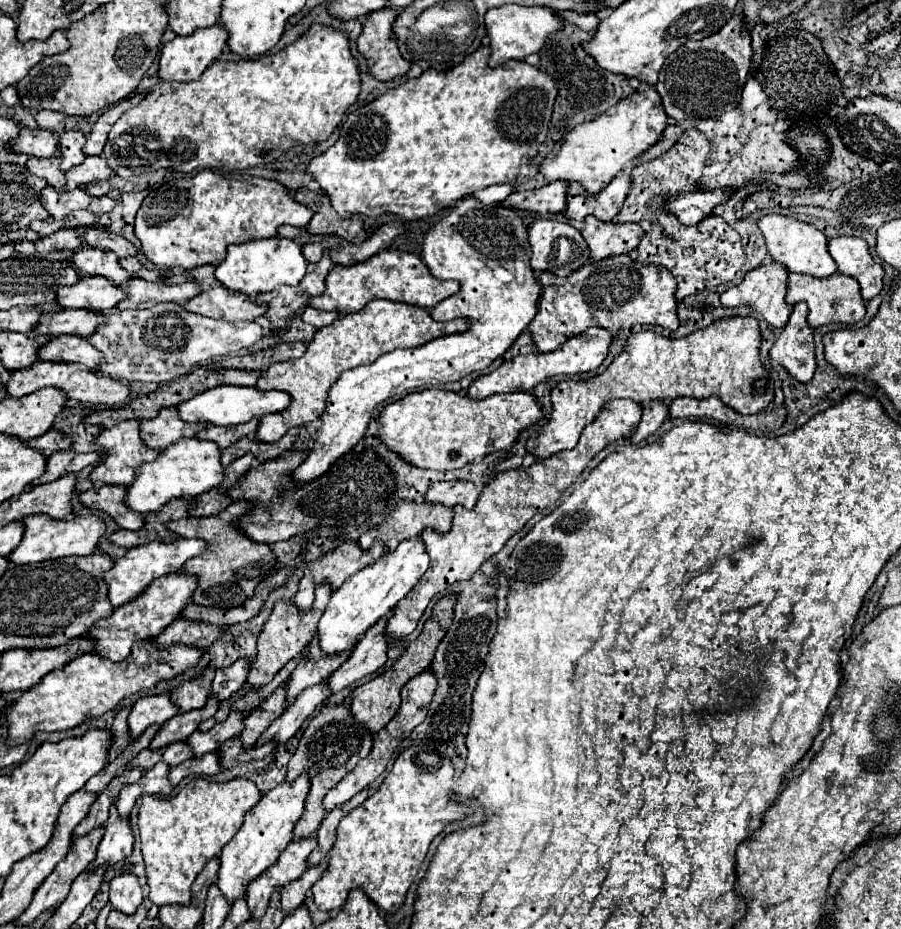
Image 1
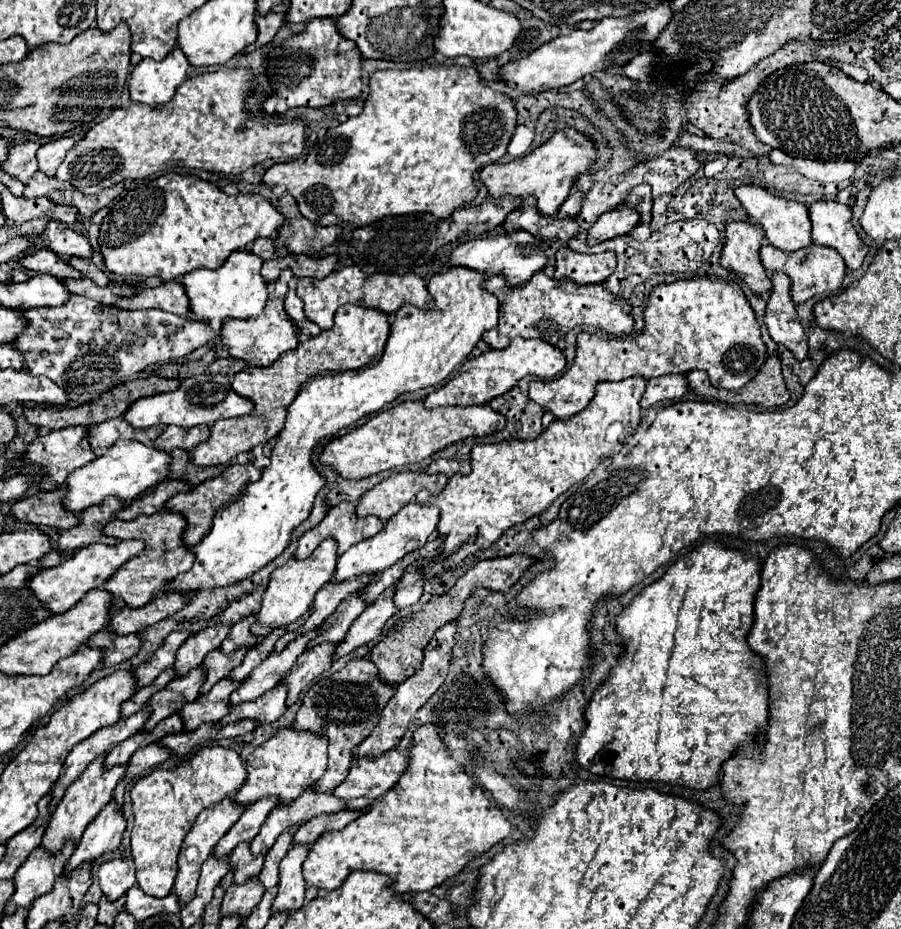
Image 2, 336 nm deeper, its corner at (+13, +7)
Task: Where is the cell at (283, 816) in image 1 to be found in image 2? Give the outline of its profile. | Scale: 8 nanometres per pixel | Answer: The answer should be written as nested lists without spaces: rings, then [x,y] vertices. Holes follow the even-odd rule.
[[[283,728],[263,746],[249,754],[247,762],[247,782],[245,786],[233,796],[233,800],[241,806],[249,806],[261,798],[275,796],[279,804],[293,802],[301,792],[305,792],[315,778],[319,780],[327,768],[327,740],[321,734]]]

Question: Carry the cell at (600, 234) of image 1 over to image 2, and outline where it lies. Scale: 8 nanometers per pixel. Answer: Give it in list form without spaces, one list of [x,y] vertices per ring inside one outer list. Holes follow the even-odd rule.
[[[571,248],[557,250],[557,270],[555,278],[571,278],[577,284],[593,284],[605,282],[615,270],[615,254],[599,252],[599,254],[581,254]]]

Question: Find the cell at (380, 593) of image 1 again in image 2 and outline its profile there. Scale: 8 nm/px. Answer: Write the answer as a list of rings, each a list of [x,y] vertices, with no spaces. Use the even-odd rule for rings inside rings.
[[[409,502],[391,520],[385,522],[381,532],[377,532],[375,536],[351,546],[345,554],[339,556],[331,582],[337,584],[337,582],[343,582],[343,580],[355,578],[359,574],[379,574],[379,572],[391,568],[399,560],[403,560],[409,552],[425,546],[429,536],[435,532],[437,522],[439,522],[439,510],[435,506],[419,506],[415,502]]]

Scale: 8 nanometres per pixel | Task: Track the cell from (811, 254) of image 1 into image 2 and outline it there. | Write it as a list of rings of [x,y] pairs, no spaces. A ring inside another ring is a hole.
[[[751,184],[735,188],[735,196],[743,204],[743,208],[747,210],[749,218],[765,230],[765,236],[771,246],[775,246],[783,252],[795,252],[795,250],[807,248],[811,244],[811,220],[809,220],[805,204],[775,198],[767,190],[763,190],[761,186],[751,186]]]

